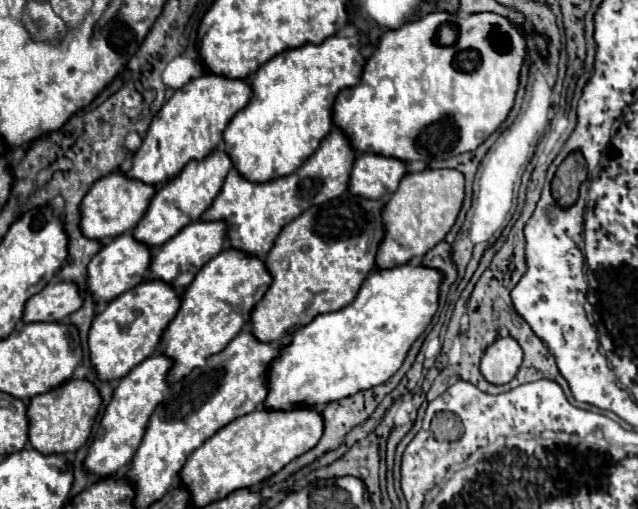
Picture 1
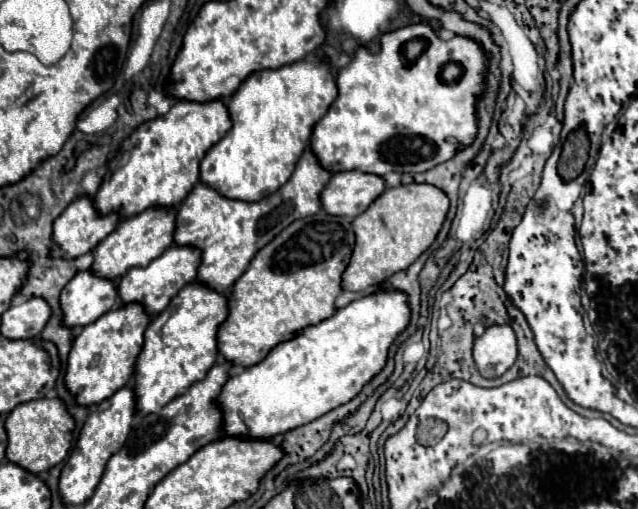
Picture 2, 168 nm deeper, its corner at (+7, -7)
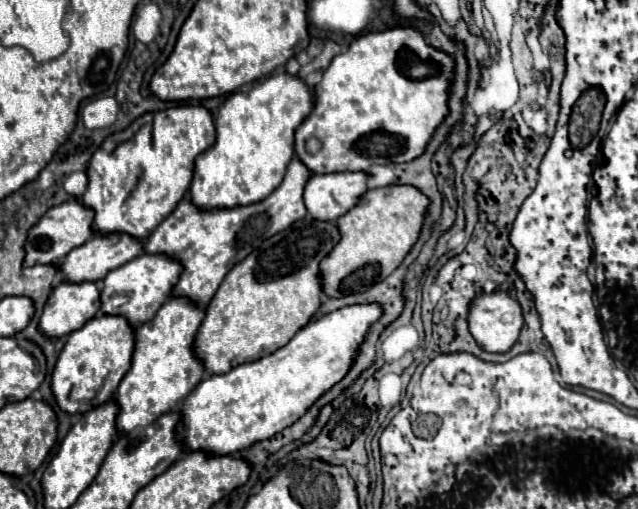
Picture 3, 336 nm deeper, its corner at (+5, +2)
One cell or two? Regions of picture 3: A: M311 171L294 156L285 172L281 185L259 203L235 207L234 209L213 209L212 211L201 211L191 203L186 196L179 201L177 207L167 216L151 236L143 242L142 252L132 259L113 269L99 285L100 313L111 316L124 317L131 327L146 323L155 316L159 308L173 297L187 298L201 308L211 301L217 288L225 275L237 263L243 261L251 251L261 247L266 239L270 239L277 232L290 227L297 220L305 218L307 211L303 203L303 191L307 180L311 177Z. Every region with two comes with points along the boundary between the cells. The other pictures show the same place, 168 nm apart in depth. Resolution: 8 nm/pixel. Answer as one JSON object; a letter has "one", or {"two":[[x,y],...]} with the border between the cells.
{"A":{"two":[[142,252],[164,254],[180,264],[182,269],[171,289],[170,293],[172,295]]}}

